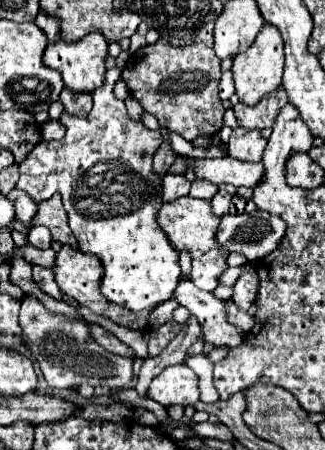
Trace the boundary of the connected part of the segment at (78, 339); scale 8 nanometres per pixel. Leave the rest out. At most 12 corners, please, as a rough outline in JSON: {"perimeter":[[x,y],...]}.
{"perimeter":[[21,301],[29,351],[55,389],[125,389],[133,359],[101,349],[83,319]]}

